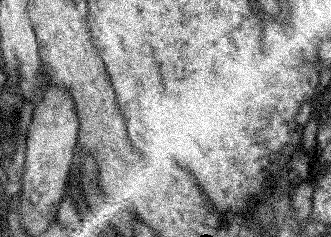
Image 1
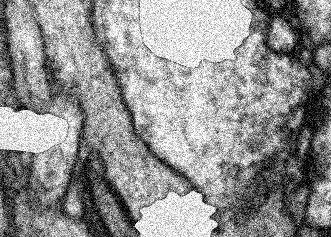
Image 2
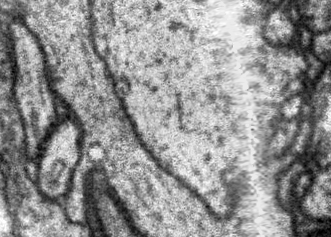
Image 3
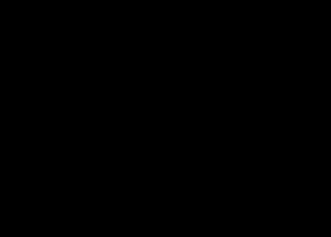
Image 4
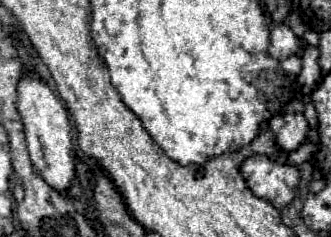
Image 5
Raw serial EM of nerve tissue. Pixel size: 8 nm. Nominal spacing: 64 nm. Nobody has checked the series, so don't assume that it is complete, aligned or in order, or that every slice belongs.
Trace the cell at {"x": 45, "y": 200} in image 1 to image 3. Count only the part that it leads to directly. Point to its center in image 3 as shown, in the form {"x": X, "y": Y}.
{"x": 60, "y": 154}

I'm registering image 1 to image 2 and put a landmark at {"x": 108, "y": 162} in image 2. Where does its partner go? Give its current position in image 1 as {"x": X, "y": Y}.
{"x": 102, "y": 168}

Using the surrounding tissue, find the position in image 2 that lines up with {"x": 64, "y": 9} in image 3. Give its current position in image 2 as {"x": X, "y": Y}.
{"x": 62, "y": 0}

